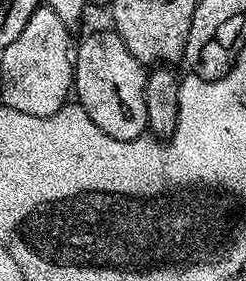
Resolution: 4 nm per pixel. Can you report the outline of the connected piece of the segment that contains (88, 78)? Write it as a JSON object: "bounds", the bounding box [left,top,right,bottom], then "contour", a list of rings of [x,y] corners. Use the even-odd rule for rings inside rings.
{"bounds":[73,29,148,142],"contour":[[[114,29],[99,30],[83,43],[78,43],[75,55],[73,94],[83,111],[115,142],[128,142],[148,133],[145,112],[145,84],[148,71],[143,63],[125,48],[125,40]]]}

